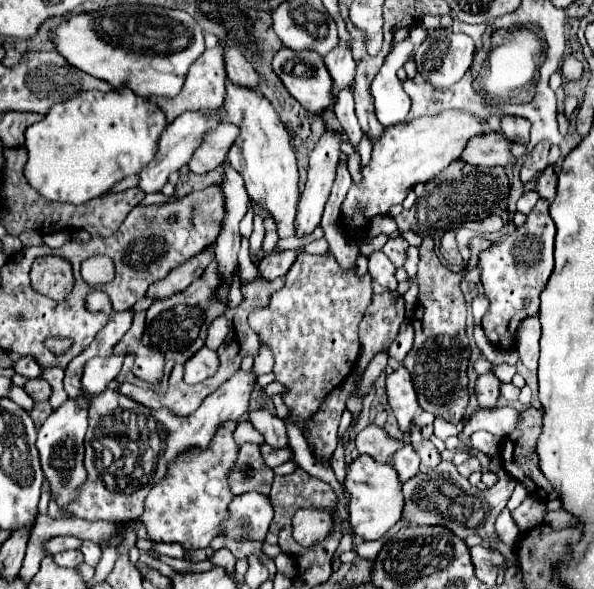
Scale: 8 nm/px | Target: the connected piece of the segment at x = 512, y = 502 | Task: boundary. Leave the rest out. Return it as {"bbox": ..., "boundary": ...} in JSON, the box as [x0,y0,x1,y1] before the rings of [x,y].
{"bbox":[507,485,529,511],"boundary":[[[517,485],[515,487],[515,491],[513,491],[513,495],[511,495],[511,499],[507,501],[507,509],[509,511],[513,511],[513,509],[517,509],[523,501],[525,501],[525,497],[527,497],[529,493],[527,493],[527,489],[525,487],[521,487],[521,485]]]}

